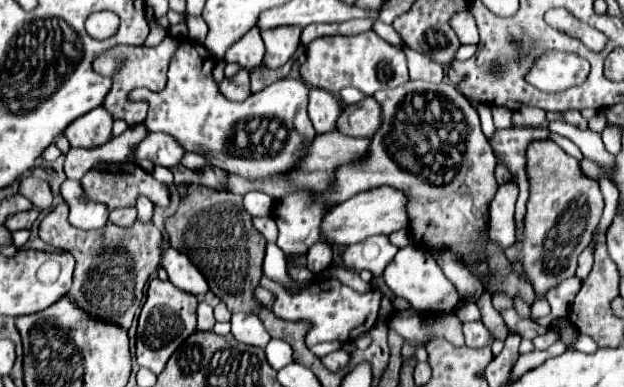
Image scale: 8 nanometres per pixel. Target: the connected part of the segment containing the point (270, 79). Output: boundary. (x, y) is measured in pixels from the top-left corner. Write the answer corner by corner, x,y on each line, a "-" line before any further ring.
300,44
295,55
286,64
277,68
277,70
271,70
267,66
257,66
255,70
251,70
251,92
257,92
257,90
263,90
265,86
273,84
275,80
281,80
290,73
294,62
297,58
306,52
306,47

